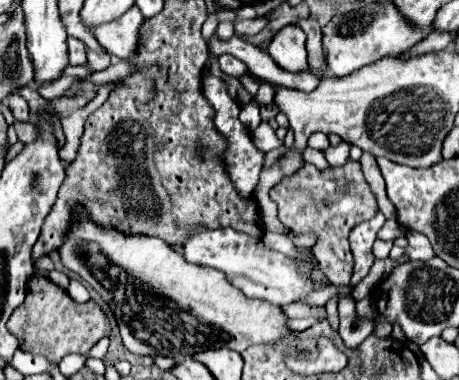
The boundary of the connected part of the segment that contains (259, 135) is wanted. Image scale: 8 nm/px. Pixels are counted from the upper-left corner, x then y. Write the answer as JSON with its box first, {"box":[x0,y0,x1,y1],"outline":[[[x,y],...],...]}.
{"box":[252,121,283,153],"outline":[[[262,121],[258,128],[252,131],[252,140],[255,146],[264,153],[283,145],[267,121]]]}

